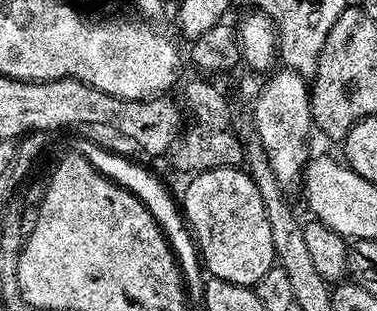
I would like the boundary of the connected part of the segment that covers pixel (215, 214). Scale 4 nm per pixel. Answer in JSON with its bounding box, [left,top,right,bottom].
[181,167,276,286]

